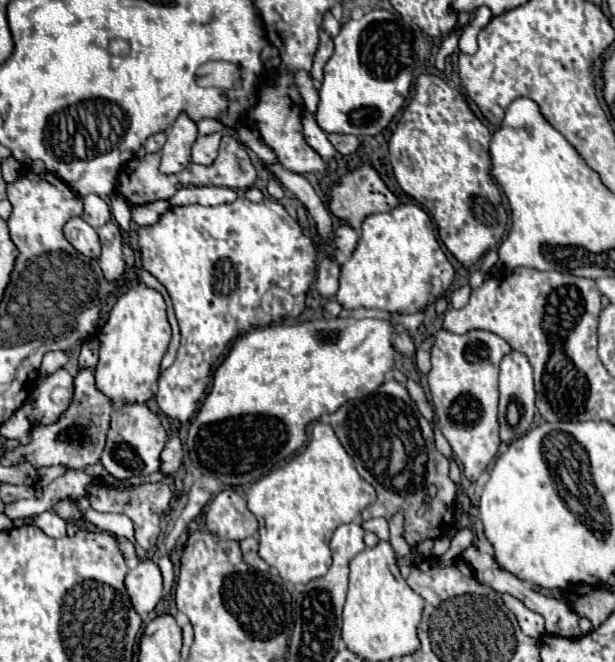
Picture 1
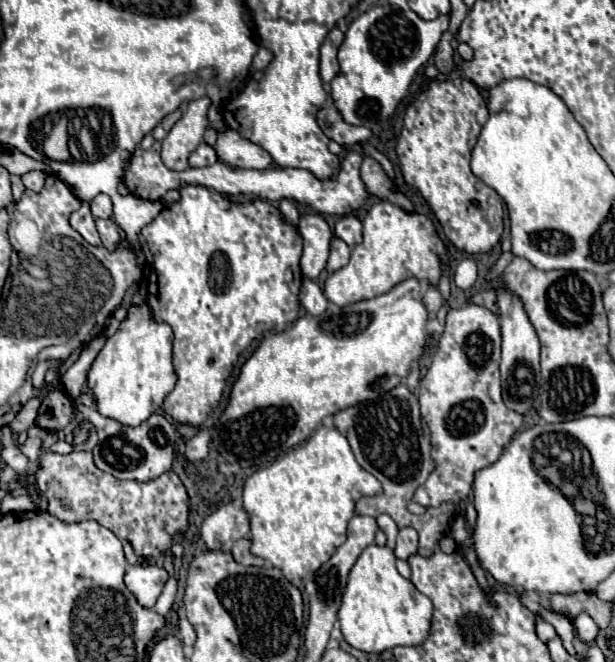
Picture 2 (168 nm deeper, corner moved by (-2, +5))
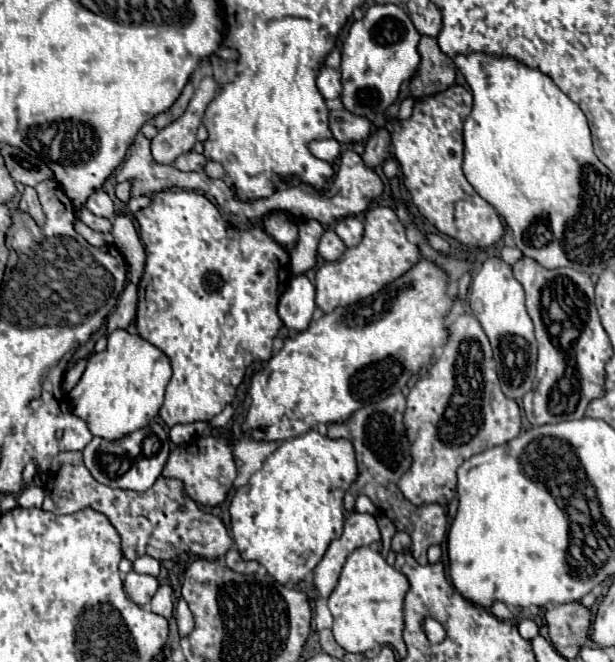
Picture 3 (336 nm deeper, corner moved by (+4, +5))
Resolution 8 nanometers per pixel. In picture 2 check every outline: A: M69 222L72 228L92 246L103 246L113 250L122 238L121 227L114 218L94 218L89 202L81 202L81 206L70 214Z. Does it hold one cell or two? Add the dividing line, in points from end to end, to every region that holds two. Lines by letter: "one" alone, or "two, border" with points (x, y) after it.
A: two, border (95, 218), (94, 223), (103, 245)

